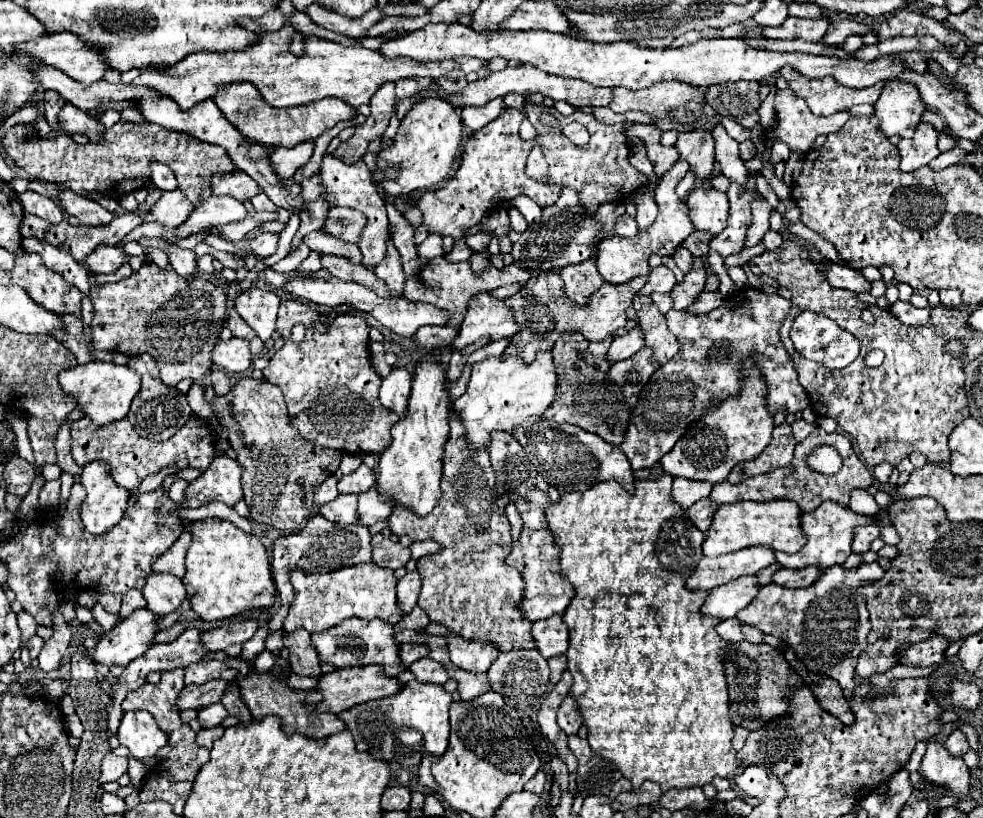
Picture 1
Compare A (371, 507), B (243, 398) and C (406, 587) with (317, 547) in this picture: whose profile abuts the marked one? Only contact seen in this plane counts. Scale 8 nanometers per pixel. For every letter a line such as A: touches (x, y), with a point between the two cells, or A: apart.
A: touches (363, 525)
B: touches (303, 525)
C: apart

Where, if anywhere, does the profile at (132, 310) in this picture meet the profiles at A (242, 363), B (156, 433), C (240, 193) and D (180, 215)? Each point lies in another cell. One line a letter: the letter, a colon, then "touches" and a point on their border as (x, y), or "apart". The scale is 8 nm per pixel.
A: touches (211, 353)
B: touches (157, 366)
C: apart
D: apart

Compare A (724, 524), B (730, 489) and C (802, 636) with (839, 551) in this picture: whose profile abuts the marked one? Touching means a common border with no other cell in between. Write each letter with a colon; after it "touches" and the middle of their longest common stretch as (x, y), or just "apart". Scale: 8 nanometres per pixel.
A: touches (803, 545)
B: touches (825, 501)
C: touches (833, 565)

